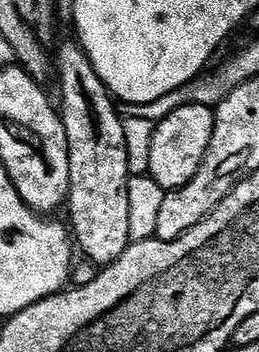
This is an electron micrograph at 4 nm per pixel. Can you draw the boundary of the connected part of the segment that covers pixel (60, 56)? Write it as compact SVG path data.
M75 39L66 41L57 52L54 52L54 72L55 75L60 75L58 111L66 130L70 154L70 186L66 201L66 212L68 208L68 216L72 219L70 232L74 237L75 247L79 251L81 248L94 263L100 264L96 266L111 266L118 258L122 258L128 245L133 243L130 234L130 194L128 193L130 145L124 133L124 120L116 113L117 101Z

